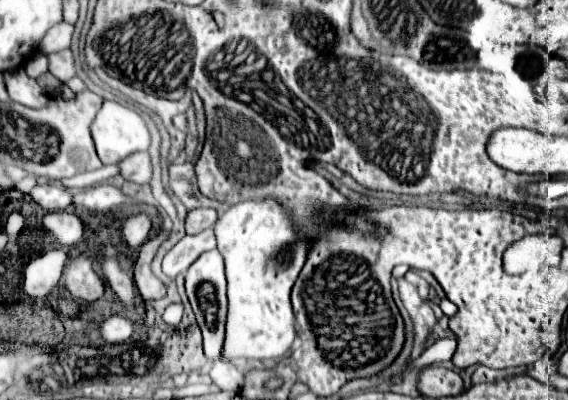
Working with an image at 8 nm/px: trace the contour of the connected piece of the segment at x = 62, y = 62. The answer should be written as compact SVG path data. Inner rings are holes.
M60 50L54 54L48 54L48 72L54 74L58 80L68 80L74 76L74 60L70 50Z

